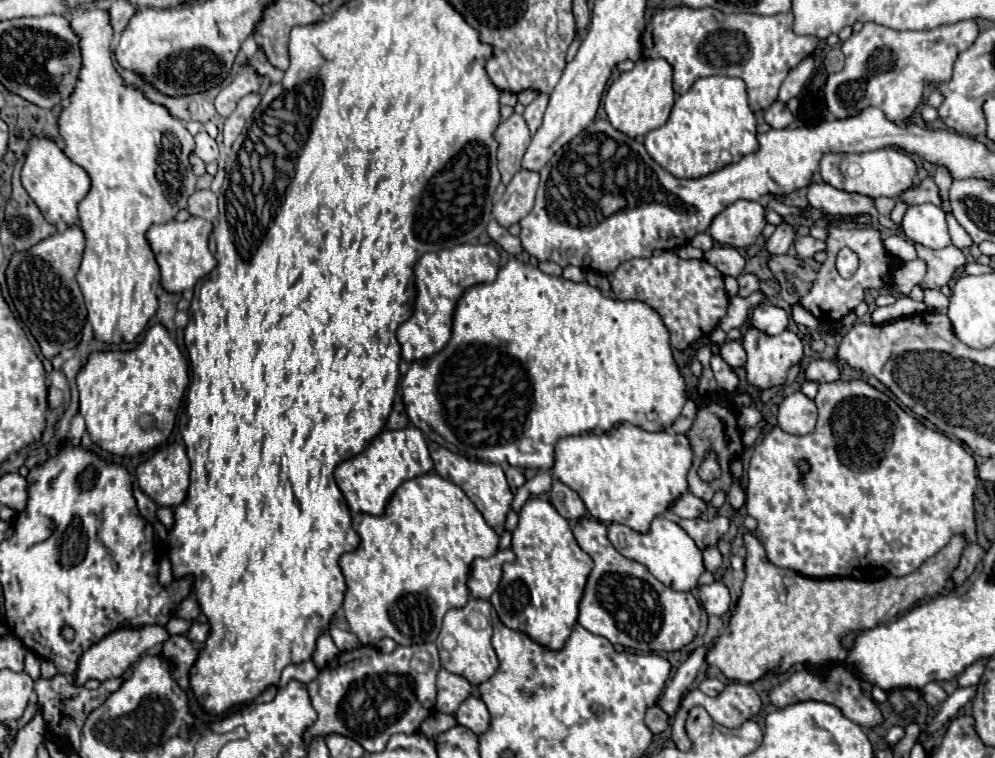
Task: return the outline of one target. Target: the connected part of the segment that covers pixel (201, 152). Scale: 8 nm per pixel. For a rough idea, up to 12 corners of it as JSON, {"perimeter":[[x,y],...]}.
{"perimeter":[[206,131],[194,137],[194,155],[206,165],[216,161],[218,145]]}

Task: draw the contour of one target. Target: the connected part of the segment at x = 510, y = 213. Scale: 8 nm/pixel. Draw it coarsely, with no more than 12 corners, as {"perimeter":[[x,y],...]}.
{"perimeter":[[522,169],[492,217],[510,227],[534,207],[540,175]]}

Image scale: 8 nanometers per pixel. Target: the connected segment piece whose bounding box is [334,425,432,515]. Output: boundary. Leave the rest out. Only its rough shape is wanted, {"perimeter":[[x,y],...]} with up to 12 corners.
{"perimeter":[[418,427],[382,431],[334,479],[356,513],[432,471]]}

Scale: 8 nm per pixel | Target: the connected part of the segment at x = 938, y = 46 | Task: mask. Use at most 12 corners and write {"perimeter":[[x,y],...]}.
{"perimeter":[[976,21],[930,31],[864,23],[824,97],[844,119],[906,121],[952,77]]}

